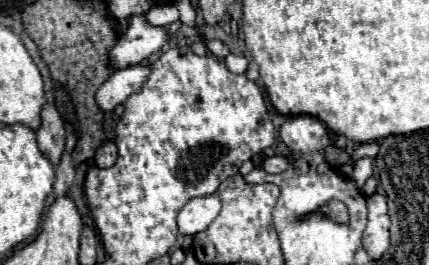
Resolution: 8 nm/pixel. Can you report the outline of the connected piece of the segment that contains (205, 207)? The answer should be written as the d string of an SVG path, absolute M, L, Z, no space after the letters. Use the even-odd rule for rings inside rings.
M216 194L192 198L178 214L180 234L194 236L194 234L206 230L212 224L212 220L220 214L220 208L222 208L222 204Z

